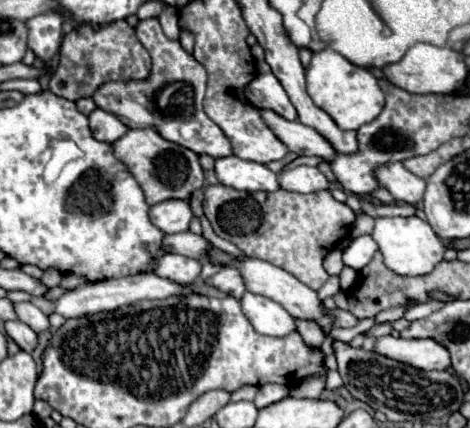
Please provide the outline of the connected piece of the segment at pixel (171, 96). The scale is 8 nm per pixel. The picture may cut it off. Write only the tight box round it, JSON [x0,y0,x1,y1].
[94,18,232,158]

